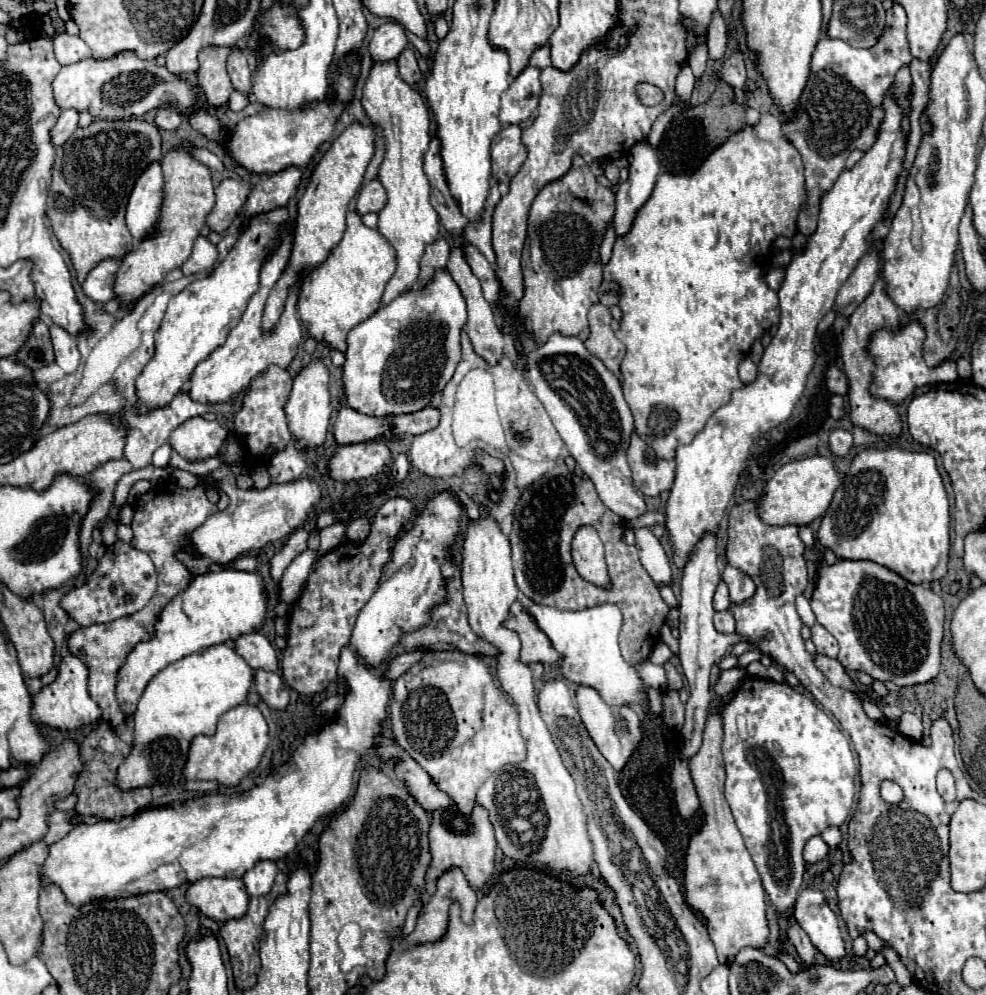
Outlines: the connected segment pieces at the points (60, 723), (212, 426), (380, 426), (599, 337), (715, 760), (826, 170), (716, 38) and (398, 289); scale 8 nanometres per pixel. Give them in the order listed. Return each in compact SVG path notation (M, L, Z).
M73 655L63 657L57 679L51 685L41 687L41 691L31 697L31 703L33 703L33 707L31 707L33 721L37 725L45 725L45 727L53 727L53 729L71 731L71 729L85 727L85 725L101 719L101 709L89 697L89 691L87 691L87 667L81 663L81 659L77 659Z
M193 417L173 431L169 443L183 459L203 461L207 457L217 455L225 437L227 429L223 429L217 421L205 421L203 417Z
M341 407L333 425L333 437L339 445L365 443L389 433L389 419L363 415L351 407Z
M597 303L589 309L589 327L591 335L585 341L585 347L593 355L597 355L603 361L603 365L621 379L619 365L621 359L625 357L625 345L611 331L611 315L605 305Z
M721 711L711 713L705 725L705 733L703 733L703 745L699 749L699 753L695 757L689 759L689 769L691 769L691 777L701 801L701 809L705 813L705 821L703 827L697 831L697 835L691 837L689 847L687 847L687 855L685 855L685 897L687 903L693 911L701 913L705 917L705 925L709 931L709 937L717 949L717 957L721 965L729 965L735 959L735 949L743 949L743 947L755 947L755 949L765 949L767 941L769 941L769 927L767 927L767 903L763 899L763 885L761 879L757 875L755 863L743 843L743 837L733 821L731 809L723 797L723 785L725 785L725 767L723 767L723 755L721 755L721 743L723 743L723 717Z
M901 5L887 11L887 29L881 43L873 49L855 49L845 41L821 37L811 59L811 75L801 93L799 105L791 117L781 117L785 137L797 147L805 163L807 209L797 219L799 233L811 237L817 227L821 197L845 171L845 161L853 149L869 151L877 141L885 117L883 99L903 65L911 63L909 43L905 37L907 15Z
M715 13L713 21L711 21L709 37L707 37L707 49L709 49L711 61L719 61L725 57L725 51L727 51L727 35L725 33L727 33L725 21L719 13Z
M395 61L375 63L371 67L369 79L363 87L363 109L369 121L381 129L385 139L385 159L379 169L379 181L387 191L387 203L379 211L379 231L393 245L397 257L397 269L391 281L385 287L381 307L389 305L399 295L413 289L419 275L419 261L429 243L435 243L439 237L439 219L437 211L429 203L429 181L423 173L423 155L429 149L431 141L431 119L429 109L423 97L413 91L397 71Z

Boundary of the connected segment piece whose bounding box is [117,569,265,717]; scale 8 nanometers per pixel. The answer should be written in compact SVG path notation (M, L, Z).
M215 569L207 571L205 575L195 575L189 587L173 597L173 601L159 613L155 621L155 635L149 641L141 641L135 645L135 649L127 655L125 663L119 669L117 675L117 699L119 707L125 713L125 717L131 717L137 701L147 687L147 683L169 663L175 663L183 659L185 655L191 655L193 651L201 651L205 647L211 647L213 643L225 643L233 641L235 637L243 633L253 633L263 625L263 615L265 615L265 595L263 595L263 581L257 573L247 573L247 571L229 571L229 569Z

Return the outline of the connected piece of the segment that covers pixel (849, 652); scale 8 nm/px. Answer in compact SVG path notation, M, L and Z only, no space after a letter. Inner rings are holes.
M816 552L818 560L818 581L811 607L817 623L823 625L839 643L839 663L847 671L865 671L877 681L893 681L899 687L917 685L931 681L939 673L939 649L943 641L943 601L937 597L929 585L913 585L901 579L897 573L889 571L871 561L837 561L827 567L823 552Z

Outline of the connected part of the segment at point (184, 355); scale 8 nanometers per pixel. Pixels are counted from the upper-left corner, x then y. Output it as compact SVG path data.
M287 207L251 219L245 231L241 231L235 247L211 273L203 279L193 281L189 287L185 287L185 291L169 301L163 323L155 333L155 355L137 379L139 413L147 415L155 409L167 407L181 391L183 383L189 381L195 365L225 343L227 333L239 323L249 297L257 291L259 271L265 263L265 255L273 247L277 233L287 219Z

